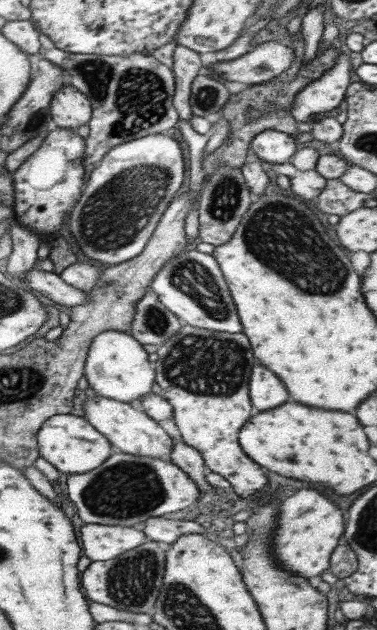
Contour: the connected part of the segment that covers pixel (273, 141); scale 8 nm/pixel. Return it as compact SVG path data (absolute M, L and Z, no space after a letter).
M265 129L252 140L252 149L261 161L281 164L288 162L295 152L295 144L291 136L284 131Z

